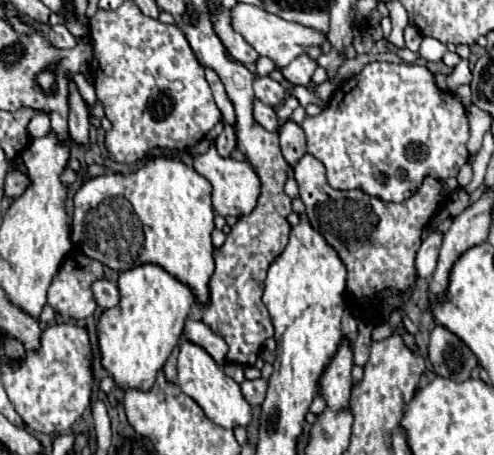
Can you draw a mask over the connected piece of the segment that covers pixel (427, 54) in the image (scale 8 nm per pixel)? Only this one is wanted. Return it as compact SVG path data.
M424 37L422 39L422 45L420 45L420 57L426 59L426 61L440 61L446 53L446 45L440 43L440 41L434 41L432 37Z

